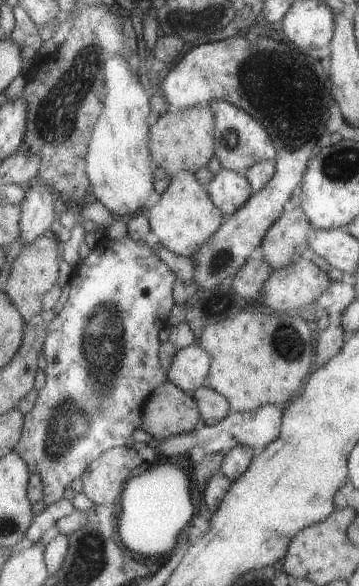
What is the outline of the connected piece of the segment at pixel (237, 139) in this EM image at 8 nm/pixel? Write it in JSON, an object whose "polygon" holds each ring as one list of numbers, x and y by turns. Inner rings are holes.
{"polygon":[[220,101,216,105,218,105,216,111,214,111,214,105,212,105,214,153,218,157,222,169,245,173,254,163,275,159,276,150,270,141,270,136,257,119,254,119,246,111,226,103,226,101]]}

